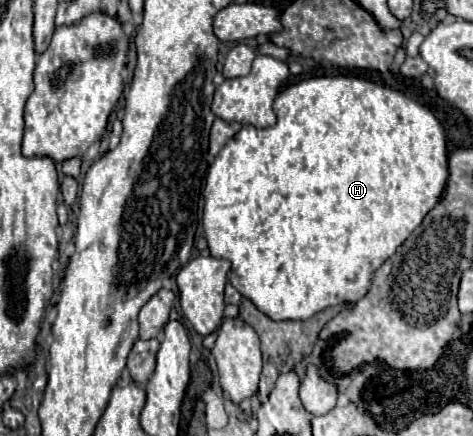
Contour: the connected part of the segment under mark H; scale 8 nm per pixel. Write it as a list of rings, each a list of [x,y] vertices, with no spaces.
[[[351,75],[319,76],[307,78],[291,84],[275,98],[273,110],[277,122],[271,128],[257,130],[253,126],[243,126],[217,154],[209,168],[205,184],[205,210],[203,210],[203,230],[211,250],[211,256],[231,260],[229,282],[231,286],[251,300],[265,316],[273,320],[307,320],[313,314],[347,300],[359,300],[367,294],[375,270],[395,254],[395,250],[409,238],[409,234],[423,222],[425,214],[439,202],[445,182],[447,182],[447,142],[441,124],[431,114],[431,110],[405,94],[389,86],[363,80]]]

